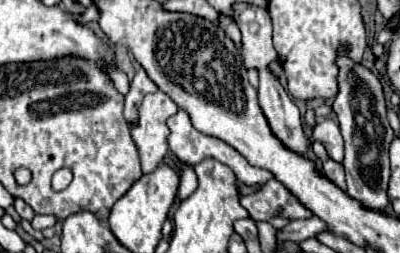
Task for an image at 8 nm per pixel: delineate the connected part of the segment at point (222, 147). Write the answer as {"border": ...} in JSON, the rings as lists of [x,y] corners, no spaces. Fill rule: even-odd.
{"border":[[[181,109],[175,117],[171,117],[171,119],[167,121],[167,125],[169,125],[169,129],[171,129],[171,135],[169,135],[169,149],[171,149],[171,153],[173,153],[181,163],[193,167],[193,165],[197,165],[197,163],[203,161],[203,159],[217,159],[217,161],[225,163],[227,167],[231,167],[231,171],[235,173],[237,181],[243,183],[243,185],[247,185],[247,187],[261,187],[261,185],[265,185],[269,179],[273,179],[273,173],[271,173],[271,171],[265,171],[265,169],[259,169],[259,167],[249,165],[249,161],[247,161],[239,151],[235,151],[231,145],[227,145],[225,141],[215,139],[215,137],[209,137],[209,135],[203,135],[201,131],[197,131],[197,129],[191,125],[191,121],[189,121],[187,111]]]}

